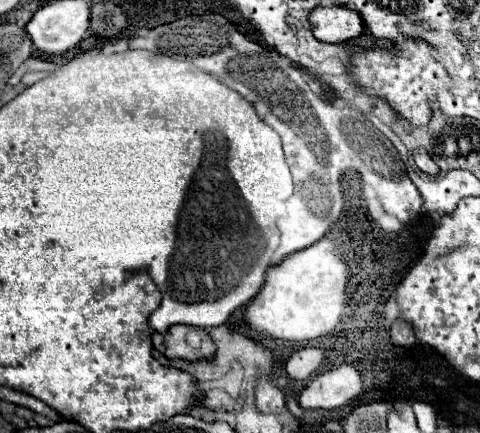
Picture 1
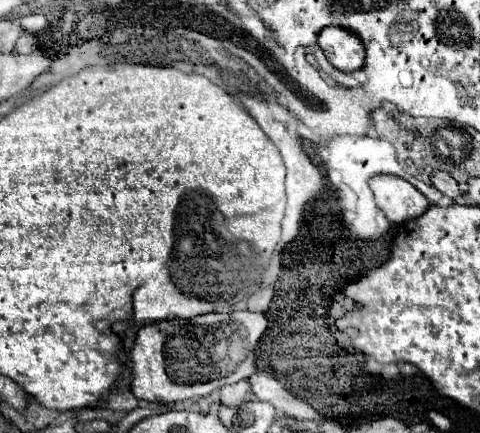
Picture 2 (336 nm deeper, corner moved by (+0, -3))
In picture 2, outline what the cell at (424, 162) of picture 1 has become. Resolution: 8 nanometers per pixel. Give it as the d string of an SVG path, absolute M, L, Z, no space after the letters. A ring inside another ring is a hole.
M434 171L432 175L430 175L430 181L432 181L432 185L442 193L442 195L446 195L446 197L450 197L450 199L458 199L462 193L460 193L460 189L458 189L458 183L446 173L446 171Z

